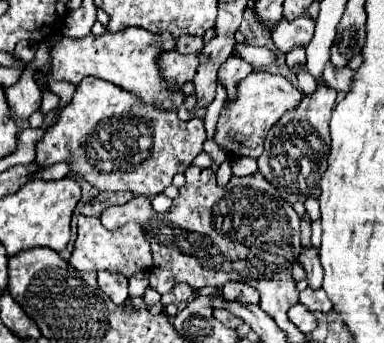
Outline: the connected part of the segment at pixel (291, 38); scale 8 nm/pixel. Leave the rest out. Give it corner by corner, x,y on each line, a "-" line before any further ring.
298,17
292,23
280,21
280,25
274,27
272,31
272,41
276,49
280,49
282,53
288,53
294,45
306,47
312,33
314,33
314,21
308,17

